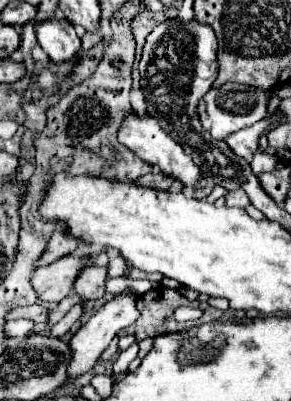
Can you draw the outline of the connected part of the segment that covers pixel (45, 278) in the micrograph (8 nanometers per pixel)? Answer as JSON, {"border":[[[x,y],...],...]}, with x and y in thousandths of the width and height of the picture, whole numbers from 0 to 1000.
{"border":[[[220,636],[172,661],[131,666],[117,681],[110,711],[144,751],[158,751],[158,756],[206,751],[247,721],[261,686],[282,681],[282,666],[302,666],[302,661],[316,661],[316,651],[302,641]]]}

